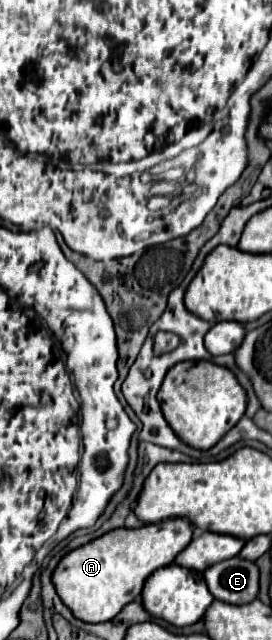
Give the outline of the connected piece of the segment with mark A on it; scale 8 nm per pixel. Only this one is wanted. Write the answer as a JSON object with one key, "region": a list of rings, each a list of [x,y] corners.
{"region":[[[166,519],[142,525],[138,529],[112,529],[102,537],[66,553],[52,571],[52,583],[58,597],[84,623],[104,623],[116,617],[116,611],[140,597],[144,579],[152,571],[166,567],[190,543],[192,527],[186,519]]]}

